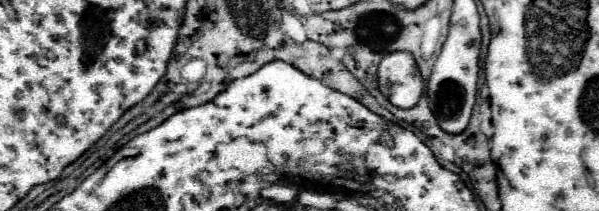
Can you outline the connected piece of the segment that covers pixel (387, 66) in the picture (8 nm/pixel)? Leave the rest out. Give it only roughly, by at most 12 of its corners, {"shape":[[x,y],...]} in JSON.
{"shape":[[408,52],[378,66],[378,88],[398,108],[412,108],[424,82]]}

